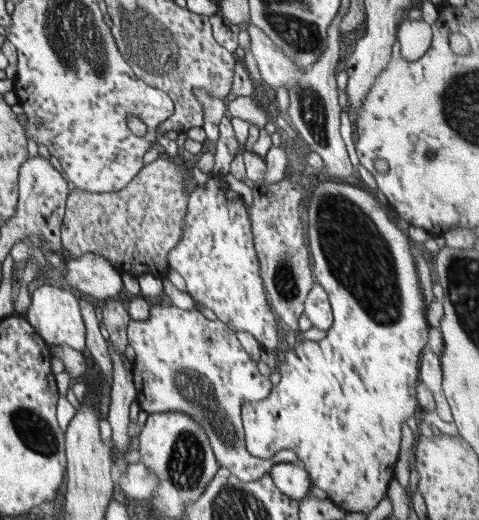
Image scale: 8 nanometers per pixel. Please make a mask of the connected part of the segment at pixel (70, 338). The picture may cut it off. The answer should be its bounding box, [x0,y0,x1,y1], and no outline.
[26,285,86,352]

